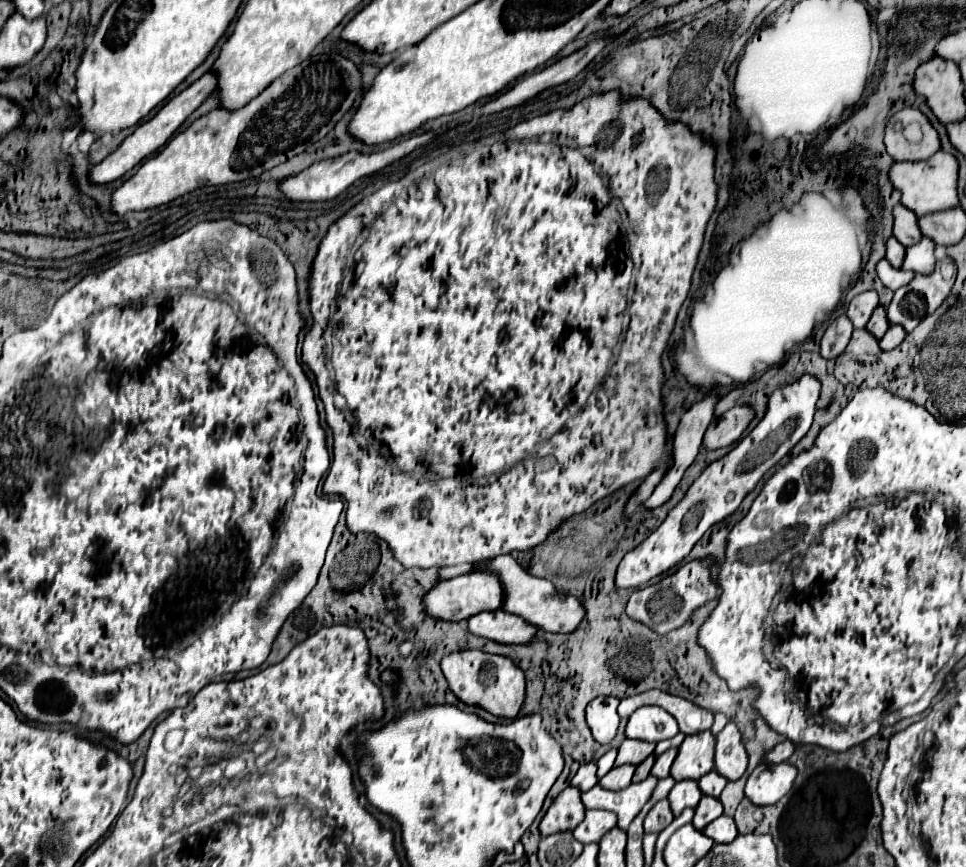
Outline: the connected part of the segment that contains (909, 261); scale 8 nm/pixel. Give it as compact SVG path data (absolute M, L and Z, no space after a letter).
M925 237L917 245L907 249L907 255L905 255L905 261L903 261L903 269L929 275L935 269L935 261L937 261L935 259L935 243L929 237Z

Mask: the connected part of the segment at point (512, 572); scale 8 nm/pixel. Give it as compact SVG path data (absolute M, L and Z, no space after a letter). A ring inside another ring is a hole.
M501 555L483 563L467 563L467 565L455 565L455 567L443 567L439 569L439 579L453 579L459 575L467 575L471 571L483 571L483 573L493 573L499 577L501 587L503 587L503 603L501 609L505 609L507 613L519 615L523 617L527 623L543 629L543 631L551 631L551 633L571 633L575 631L575 627L581 623L583 619L583 605L571 597L571 595L563 595L559 593L551 581L547 579L539 579L533 577L531 573L527 573L521 565L517 565L517 561L511 555Z

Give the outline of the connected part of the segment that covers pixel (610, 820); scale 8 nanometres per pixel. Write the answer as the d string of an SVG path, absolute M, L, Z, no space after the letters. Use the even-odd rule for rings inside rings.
M589 809L585 813L585 819L573 831L573 835L583 845L587 845L587 843L599 843L601 837L609 829L613 829L615 825L617 825L615 813L607 813L607 811L601 811L601 809Z

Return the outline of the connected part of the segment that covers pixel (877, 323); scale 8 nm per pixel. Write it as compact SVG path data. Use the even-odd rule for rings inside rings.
M879 305L879 307L875 309L875 313L871 315L871 319L869 319L869 323L867 323L867 329L869 329L877 339L881 339L881 337L887 333L887 329L889 329L887 307Z

